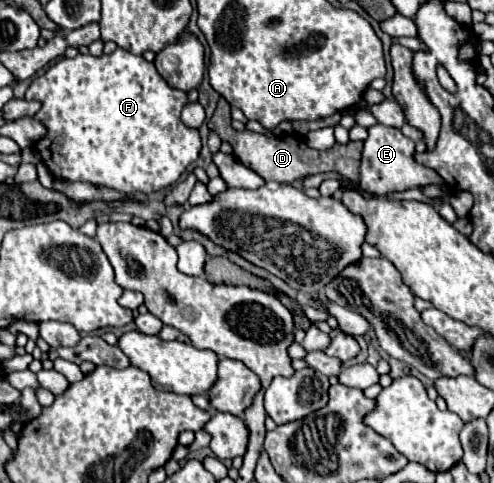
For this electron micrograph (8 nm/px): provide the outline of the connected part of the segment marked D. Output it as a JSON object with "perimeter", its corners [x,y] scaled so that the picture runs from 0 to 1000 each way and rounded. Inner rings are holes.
{"perimeter":[[[445,203],[433,240],[421,253],[421,265],[433,269],[449,290],[466,294],[474,306],[474,323],[506,352],[514,352],[518,360],[526,360],[538,377],[555,373],[567,381],[587,381],[595,373],[615,373],[619,364],[632,360],[660,360],[660,356],[680,356],[692,360],[696,369],[704,369],[717,385],[725,381],[721,369],[721,344],[729,348],[729,327],[733,327],[733,294],[704,294],[692,302],[680,298],[668,311],[632,311],[611,286],[599,282],[563,282],[563,286],[543,286],[534,277],[518,277],[518,273],[478,273],[466,261],[466,215]],[[688,319],[692,319],[692,340],[688,340]]]}

